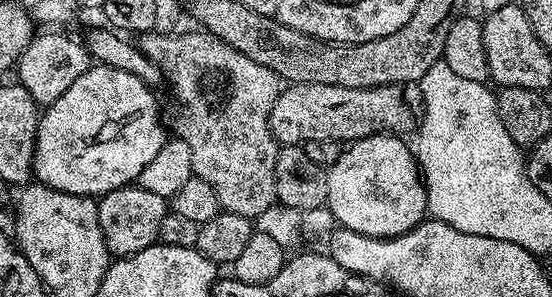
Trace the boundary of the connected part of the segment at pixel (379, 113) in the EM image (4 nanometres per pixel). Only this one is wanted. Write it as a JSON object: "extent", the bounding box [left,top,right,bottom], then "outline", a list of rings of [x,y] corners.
{"extent":[270,85,416,146],"outline":[[[290,85],[283,88],[278,98],[272,103],[270,130],[279,146],[305,146],[306,142],[312,139],[332,139],[339,143],[349,143],[383,131],[391,135],[406,135],[410,128],[410,132],[415,128],[416,113],[406,106],[402,93],[403,90],[397,85],[385,85],[371,89],[349,89],[331,85]]]}

